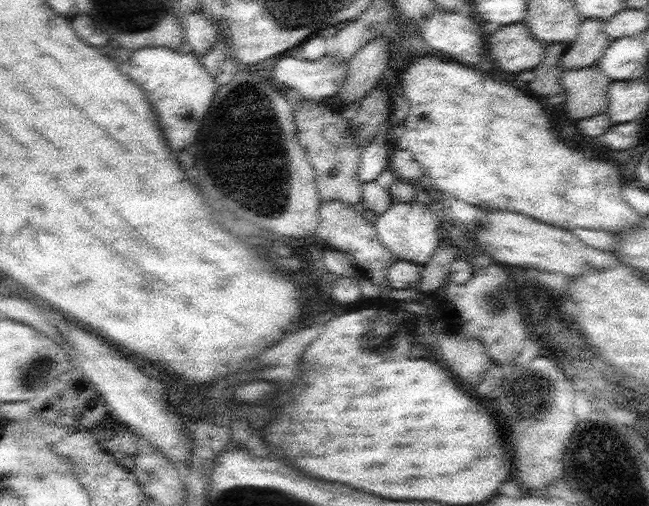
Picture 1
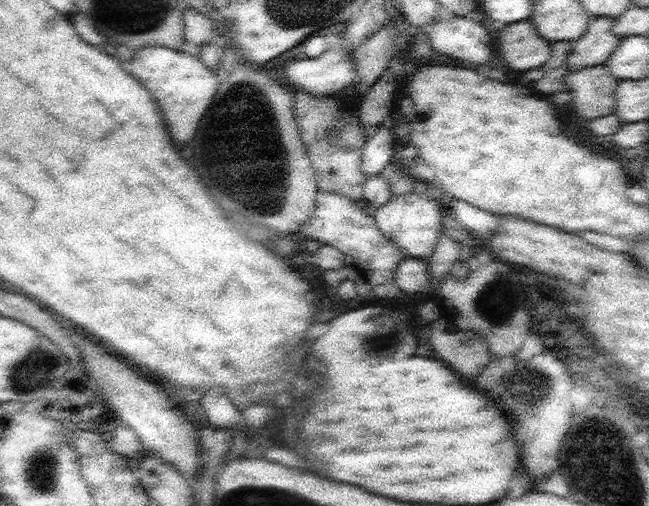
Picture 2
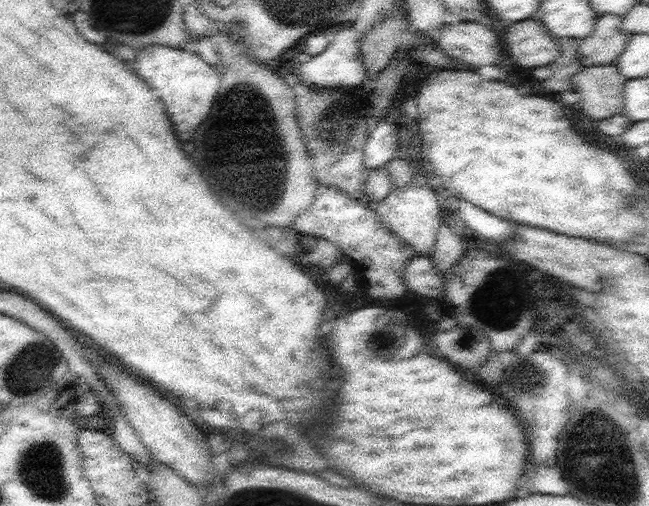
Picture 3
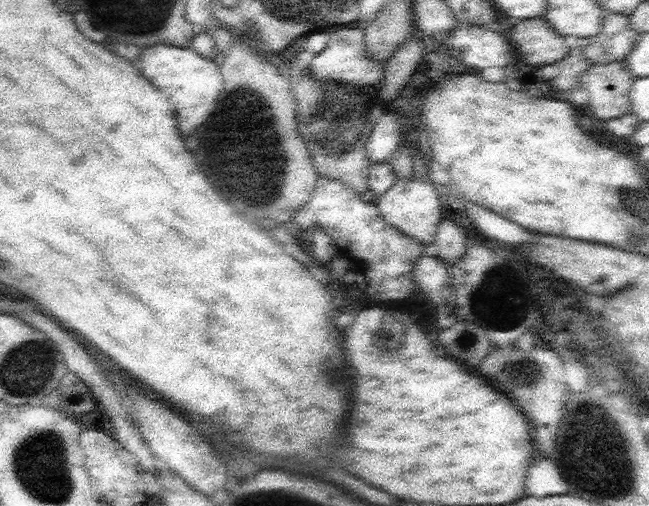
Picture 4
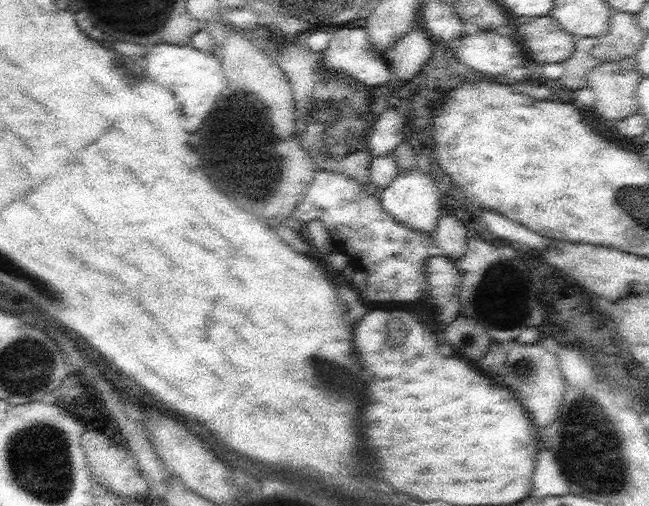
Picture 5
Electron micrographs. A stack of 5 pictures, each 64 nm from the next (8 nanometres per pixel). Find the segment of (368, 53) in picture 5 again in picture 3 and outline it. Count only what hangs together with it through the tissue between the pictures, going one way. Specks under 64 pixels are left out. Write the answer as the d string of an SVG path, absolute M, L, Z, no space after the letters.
M343 28L343 30L335 32L333 36L329 36L327 48L319 56L309 58L309 62L305 62L303 66L297 68L301 82L305 82L307 86L315 86L315 88L325 88L325 86L329 86L329 88L339 88L339 86L357 88L357 86L361 86L371 76L363 68L361 38L363 38L363 34L355 32L353 28Z

